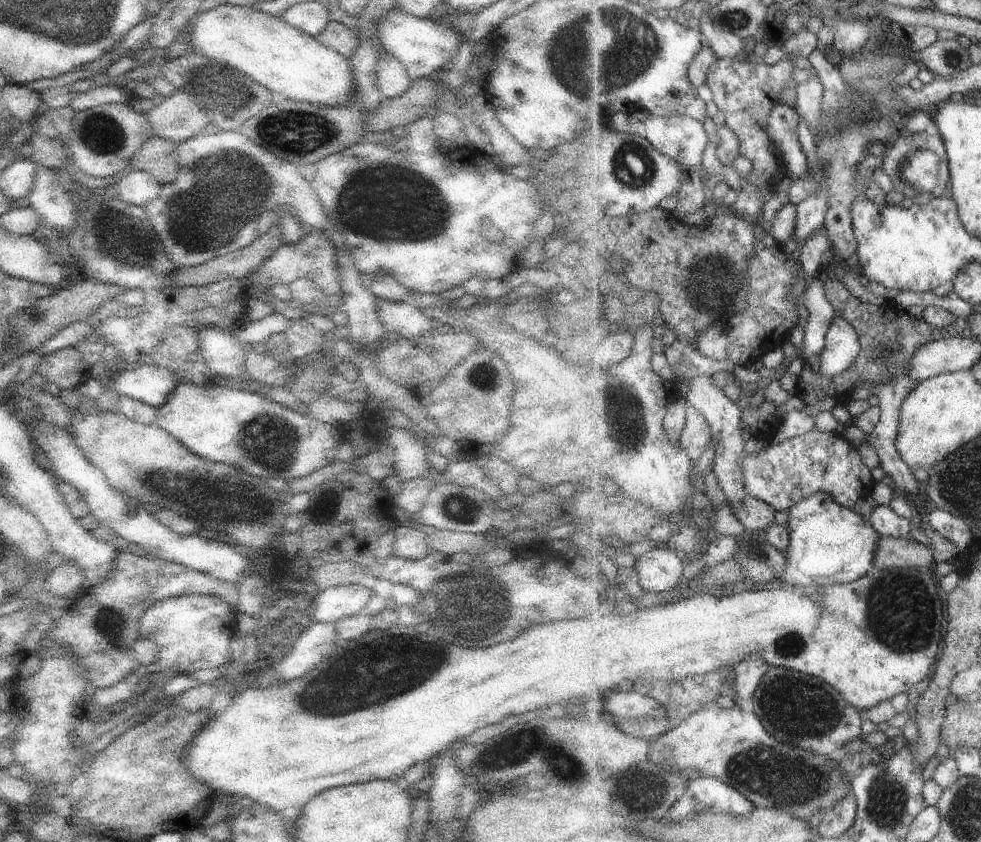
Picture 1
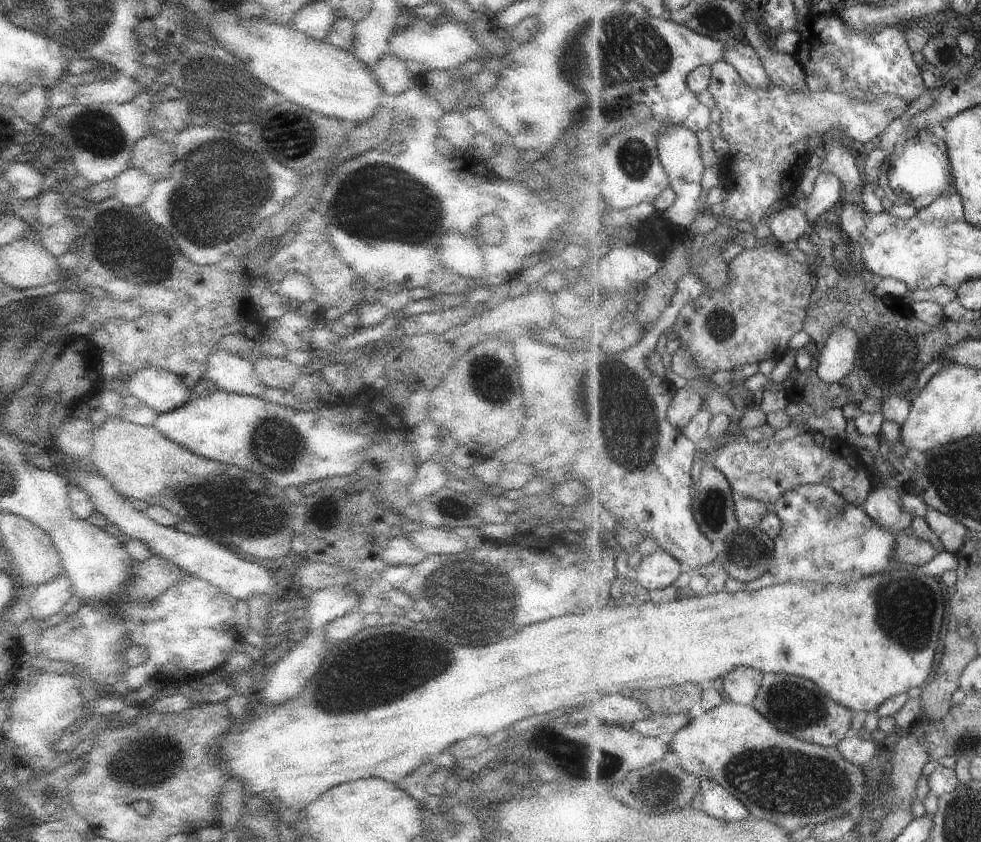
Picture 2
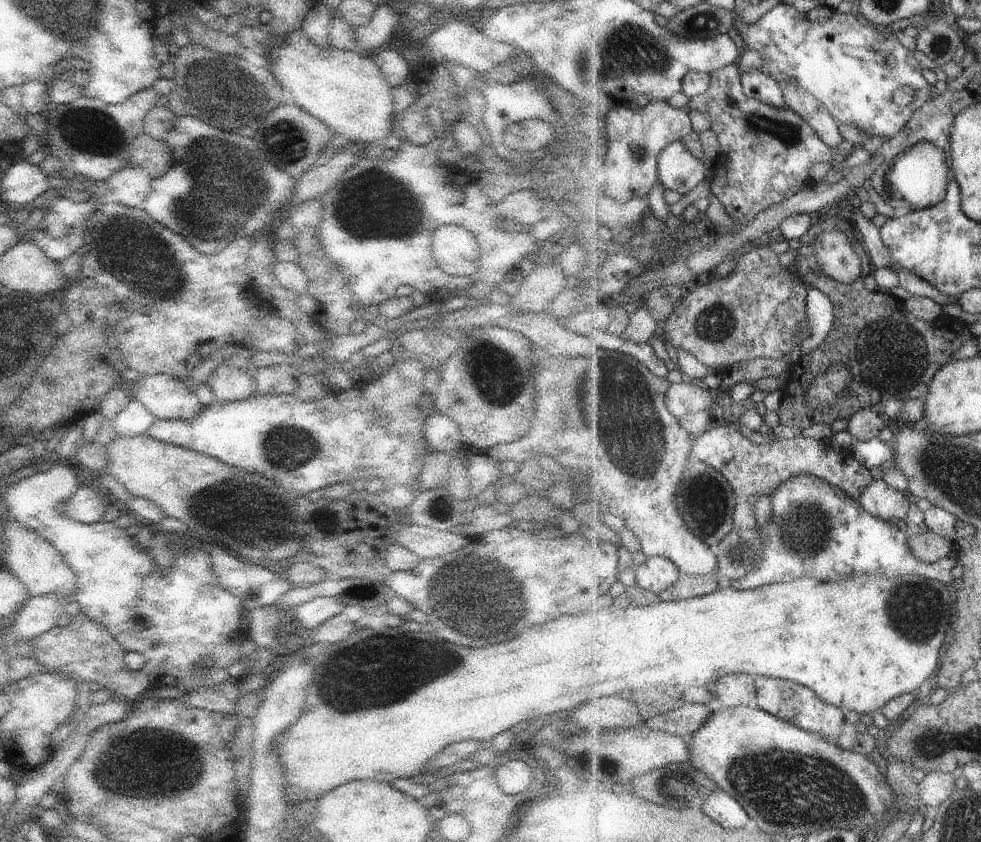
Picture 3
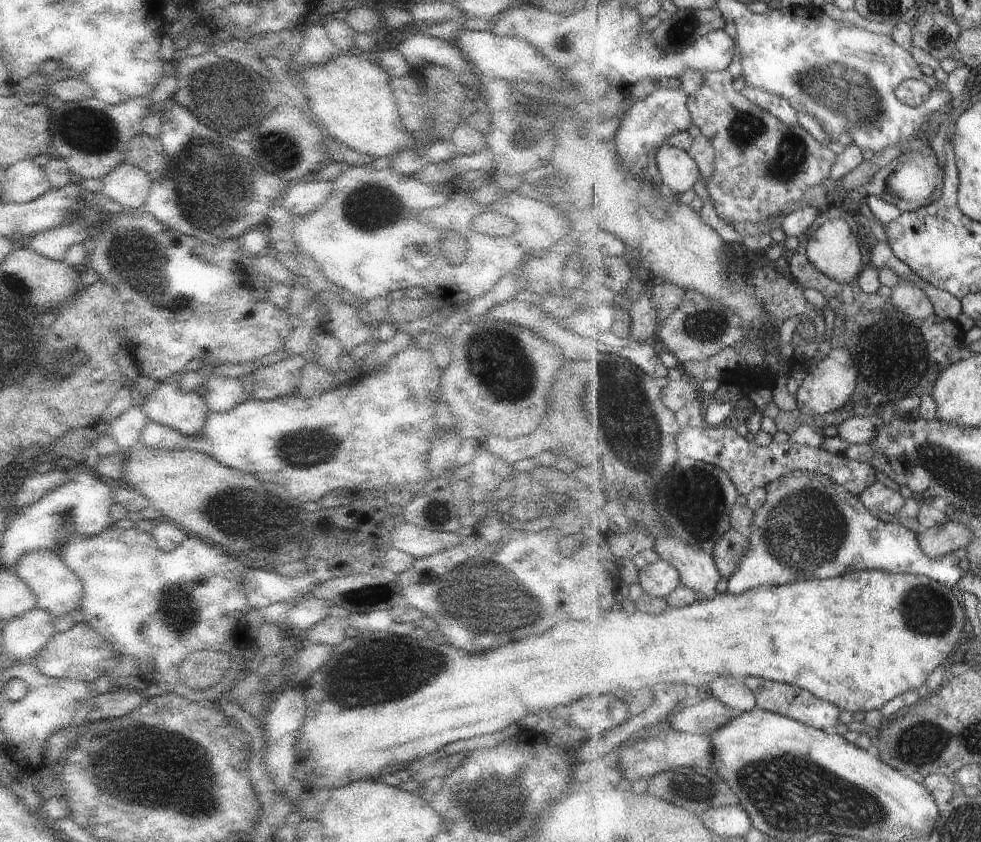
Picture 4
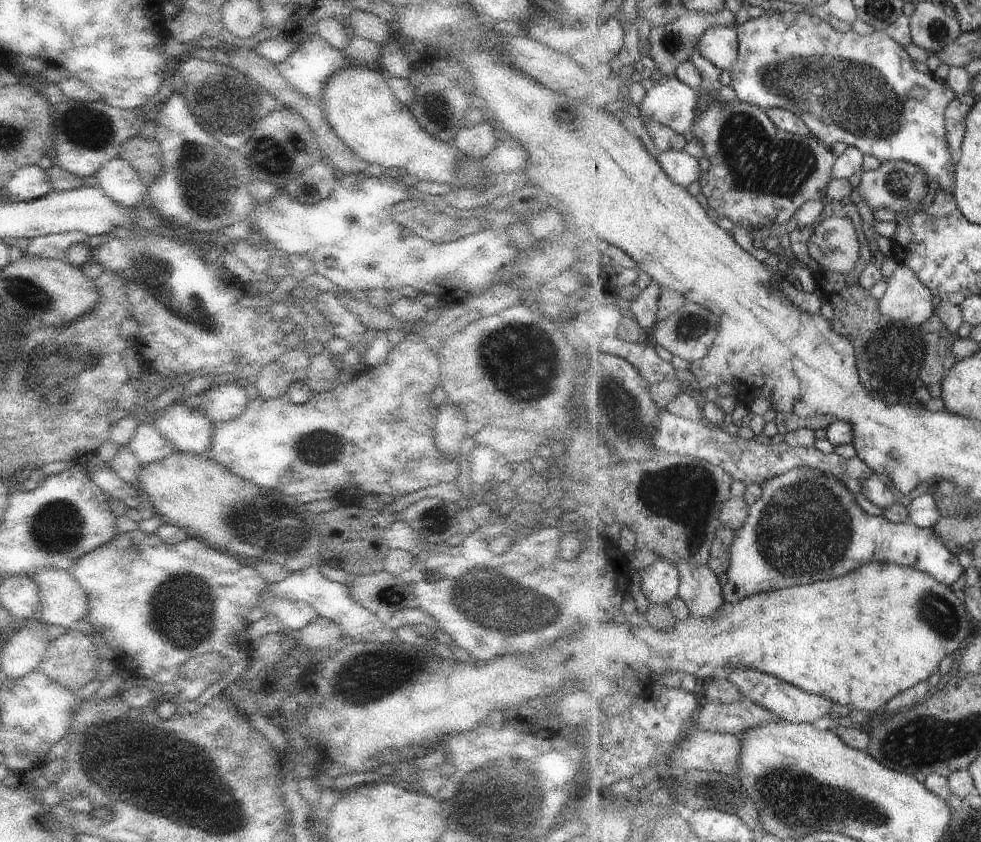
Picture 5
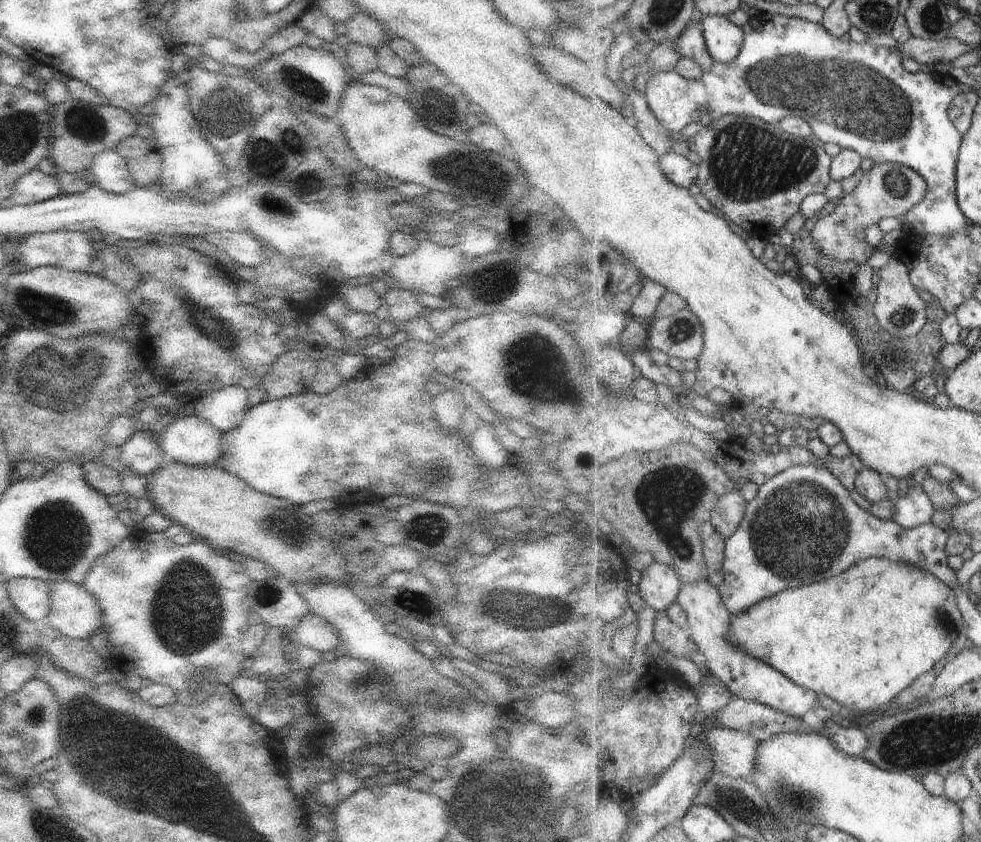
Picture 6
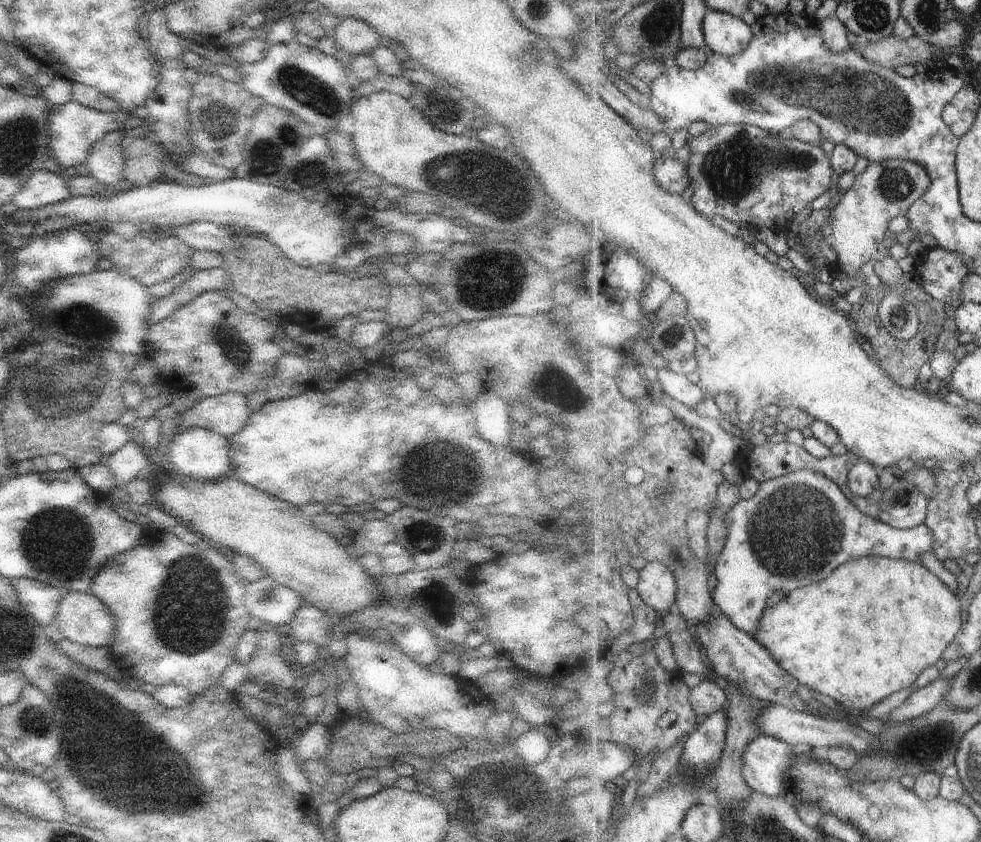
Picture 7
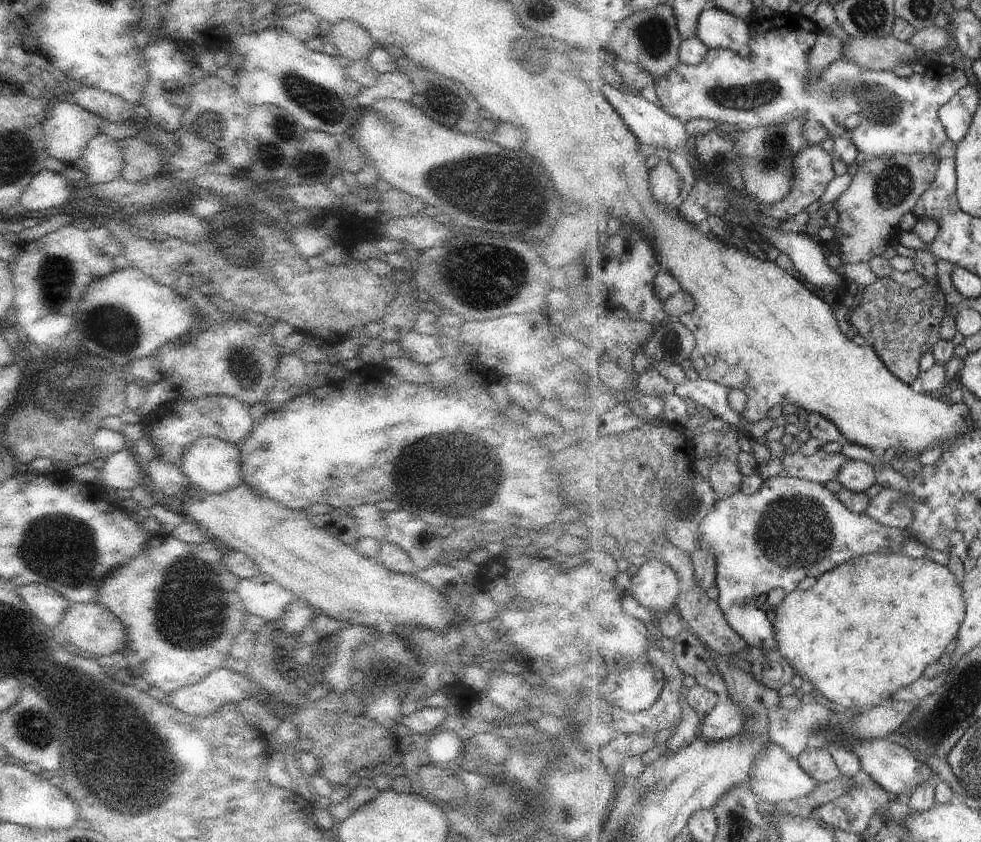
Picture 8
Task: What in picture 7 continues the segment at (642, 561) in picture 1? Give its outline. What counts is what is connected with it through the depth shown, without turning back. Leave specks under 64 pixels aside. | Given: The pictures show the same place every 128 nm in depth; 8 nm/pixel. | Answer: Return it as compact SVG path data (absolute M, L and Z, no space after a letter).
M651 560L639 571L636 590L646 605L664 615L675 607L677 578L670 566L659 560Z

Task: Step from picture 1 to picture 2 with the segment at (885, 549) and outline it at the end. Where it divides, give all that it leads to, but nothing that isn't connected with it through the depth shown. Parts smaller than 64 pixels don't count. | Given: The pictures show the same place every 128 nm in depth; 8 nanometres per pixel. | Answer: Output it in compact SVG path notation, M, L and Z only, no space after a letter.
M899 533L897 537L898 542L894 555L903 566L920 567L931 562L939 554L939 550L932 542L919 538L915 534L907 536L907 534Z

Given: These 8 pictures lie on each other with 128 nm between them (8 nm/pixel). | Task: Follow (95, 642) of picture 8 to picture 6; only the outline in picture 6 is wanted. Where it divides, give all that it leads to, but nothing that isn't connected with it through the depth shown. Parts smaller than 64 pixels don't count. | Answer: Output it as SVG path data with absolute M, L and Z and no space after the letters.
M59 579L49 582L50 607L45 620L50 629L56 634L68 636L73 639L87 639L90 632L99 628L102 623L102 614L97 601L82 584Z

